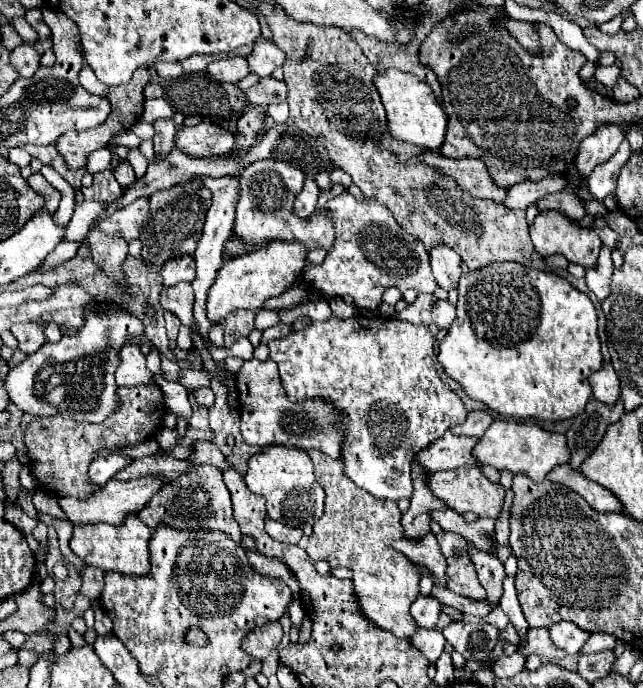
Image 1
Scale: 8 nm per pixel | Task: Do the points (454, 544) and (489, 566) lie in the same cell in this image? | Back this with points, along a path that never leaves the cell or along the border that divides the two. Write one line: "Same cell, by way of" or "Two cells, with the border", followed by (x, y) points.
Two cells, with the border (470, 543), (469, 554), (474, 562), (480, 585), (484, 587), (487, 593), (487, 600)

